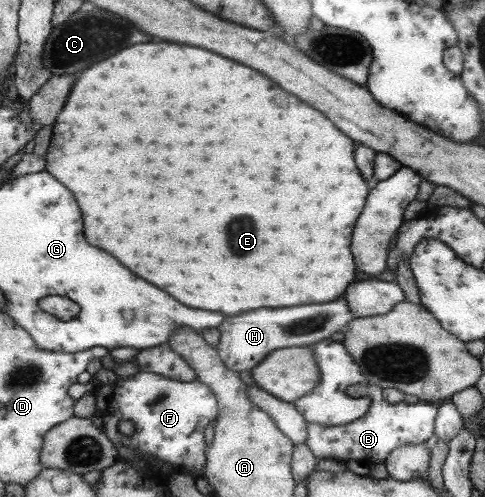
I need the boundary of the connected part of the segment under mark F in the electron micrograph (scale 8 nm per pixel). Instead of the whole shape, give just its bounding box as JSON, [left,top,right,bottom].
[93,369,219,477]

